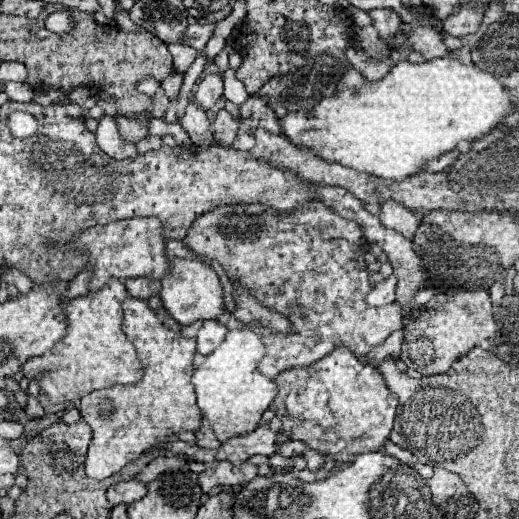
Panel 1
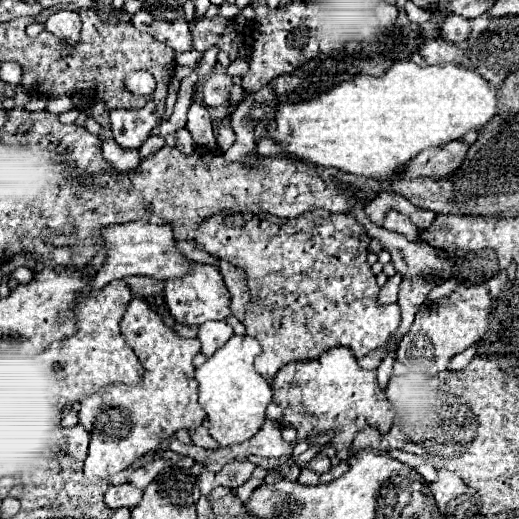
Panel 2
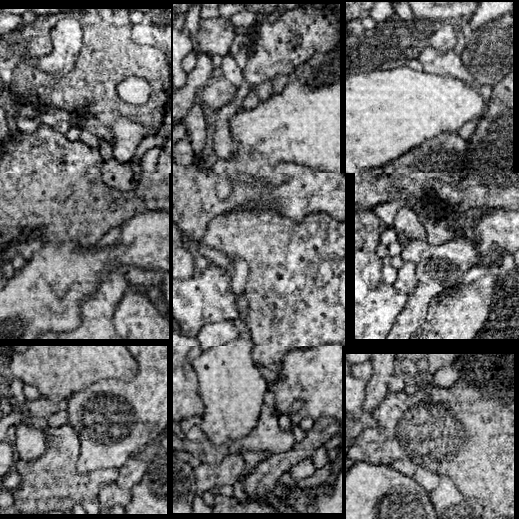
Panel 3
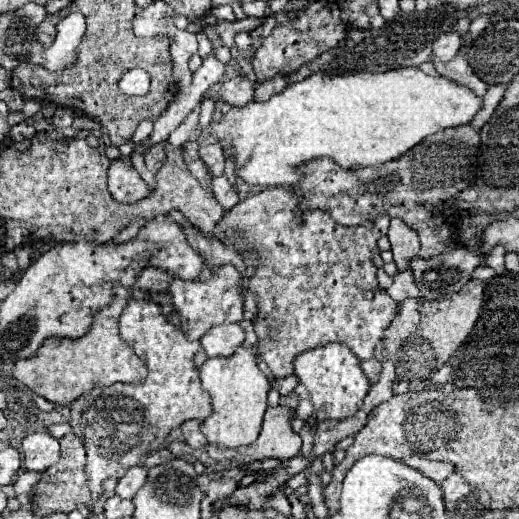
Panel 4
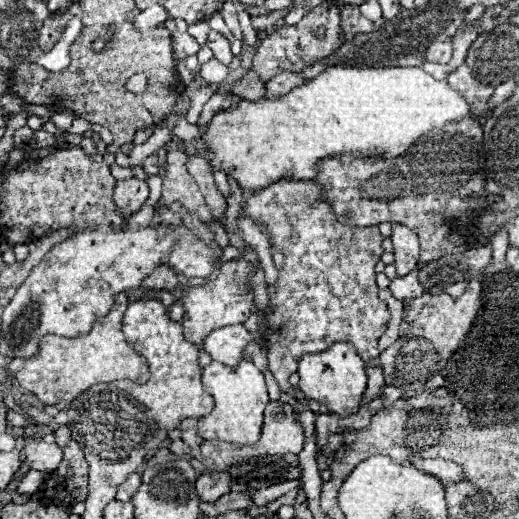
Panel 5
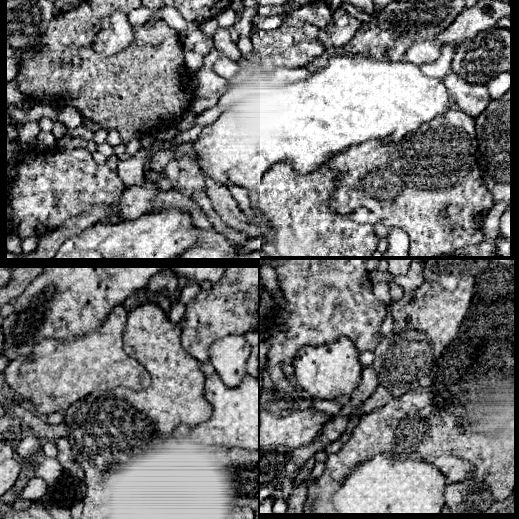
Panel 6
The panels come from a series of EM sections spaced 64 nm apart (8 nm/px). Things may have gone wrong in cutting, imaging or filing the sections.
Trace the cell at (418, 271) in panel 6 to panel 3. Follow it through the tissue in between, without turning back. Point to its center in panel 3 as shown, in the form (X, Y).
(407, 280)

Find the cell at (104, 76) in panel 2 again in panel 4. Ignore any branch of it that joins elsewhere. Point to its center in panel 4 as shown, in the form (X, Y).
(91, 85)

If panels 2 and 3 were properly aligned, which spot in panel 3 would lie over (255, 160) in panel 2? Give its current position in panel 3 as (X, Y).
(248, 163)

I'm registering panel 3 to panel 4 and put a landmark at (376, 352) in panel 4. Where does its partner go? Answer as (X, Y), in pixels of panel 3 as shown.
(370, 359)

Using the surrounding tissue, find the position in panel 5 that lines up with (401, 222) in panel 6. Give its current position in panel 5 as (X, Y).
(411, 226)

